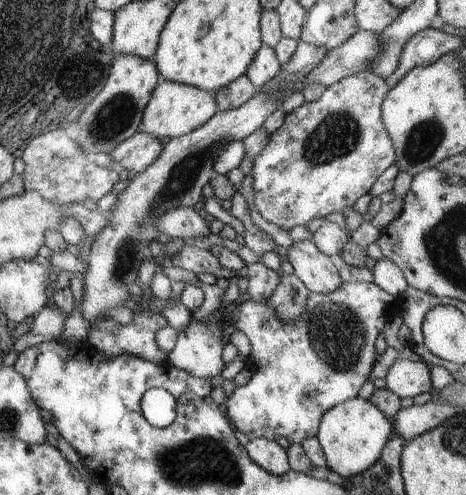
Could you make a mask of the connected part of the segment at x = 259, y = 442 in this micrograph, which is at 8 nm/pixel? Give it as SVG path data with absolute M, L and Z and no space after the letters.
M263 437L250 439L245 450L248 457L267 472L283 476L291 470L287 450L284 450L276 441L267 440Z

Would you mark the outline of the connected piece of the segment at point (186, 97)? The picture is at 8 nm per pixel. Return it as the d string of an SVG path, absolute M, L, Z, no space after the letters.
M160 79L146 104L141 119L141 130L156 139L172 139L201 128L212 116L217 114L214 92L204 91L181 83Z

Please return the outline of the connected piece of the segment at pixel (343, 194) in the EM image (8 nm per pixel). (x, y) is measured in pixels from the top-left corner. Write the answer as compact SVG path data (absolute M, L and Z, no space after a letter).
M361 71L326 88L319 100L304 103L286 113L284 124L271 134L264 151L251 162L254 202L260 216L289 231L295 226L307 226L312 220L325 219L330 214L354 207L372 189L380 174L396 161L395 149L381 116L381 105L388 92L384 79L375 73Z

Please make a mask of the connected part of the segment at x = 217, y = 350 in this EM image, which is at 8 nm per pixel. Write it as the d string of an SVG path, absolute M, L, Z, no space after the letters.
M212 314L206 321L196 321L194 318L190 326L183 332L178 334L177 344L174 349L169 353L168 362L175 368L184 370L189 374L204 379L212 379L220 375L224 370L224 362L222 362L222 349L221 338L222 326L219 319L220 314Z

